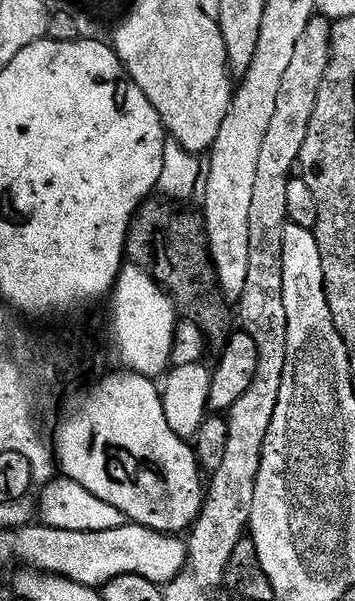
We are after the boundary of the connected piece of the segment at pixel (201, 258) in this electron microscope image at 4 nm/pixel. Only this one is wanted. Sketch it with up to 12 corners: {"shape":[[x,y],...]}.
{"shape":[[147,199],[126,257],[169,300],[222,291],[201,212]]}

